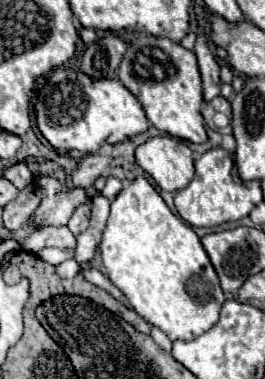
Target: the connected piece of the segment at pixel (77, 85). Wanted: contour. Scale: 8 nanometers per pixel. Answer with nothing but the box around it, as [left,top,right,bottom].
[36,68,148,152]

